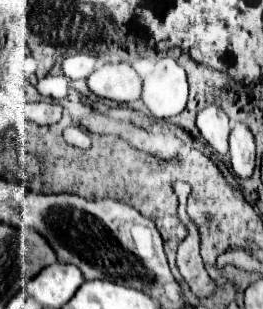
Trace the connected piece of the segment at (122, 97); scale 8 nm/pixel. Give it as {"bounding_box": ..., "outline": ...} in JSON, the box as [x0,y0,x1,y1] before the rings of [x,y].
{"bounding_box":[87,63,141,103],"outline":[[[107,63],[93,71],[87,79],[89,89],[103,99],[131,103],[141,97],[141,79],[127,63]]]}

